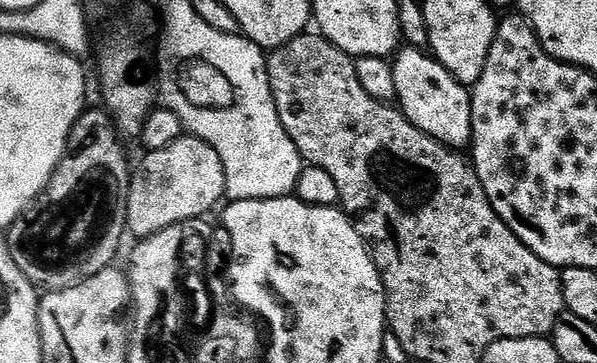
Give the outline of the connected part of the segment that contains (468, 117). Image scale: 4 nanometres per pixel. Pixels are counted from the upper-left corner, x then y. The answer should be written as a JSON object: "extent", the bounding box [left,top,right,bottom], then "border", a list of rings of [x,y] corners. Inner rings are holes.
{"extent":[392,46,474,149],"border":[[[403,46],[392,64],[396,103],[402,114],[408,117],[408,121],[412,121],[412,125],[416,125],[445,147],[462,149],[465,143],[467,146],[474,134],[470,104],[471,88],[460,82],[452,73],[448,73],[448,69],[444,69],[444,65],[438,62],[433,54],[417,47]]]}

